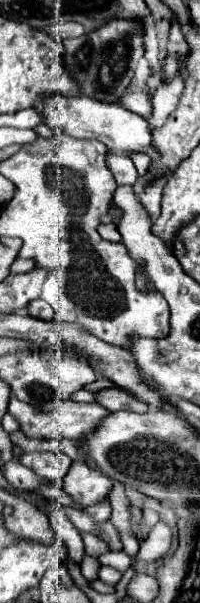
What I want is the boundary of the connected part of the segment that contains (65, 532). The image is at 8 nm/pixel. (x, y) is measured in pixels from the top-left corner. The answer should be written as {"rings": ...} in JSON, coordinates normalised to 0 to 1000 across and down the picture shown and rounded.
{"rings":[[[295,837],[285,844],[235,847],[235,857],[245,857],[255,877],[265,877],[265,881],[335,900],[355,930],[385,934],[385,937],[405,937],[405,927],[415,927],[415,920],[425,920],[425,904],[415,904],[405,884],[395,884],[395,881],[355,871],[355,864],[335,861],[325,844]]]}

